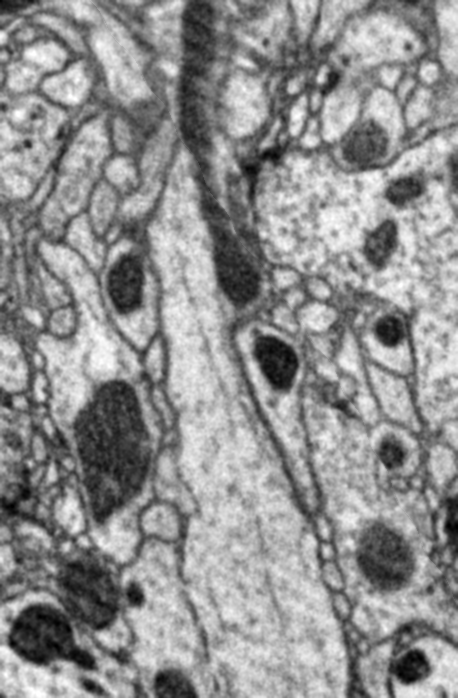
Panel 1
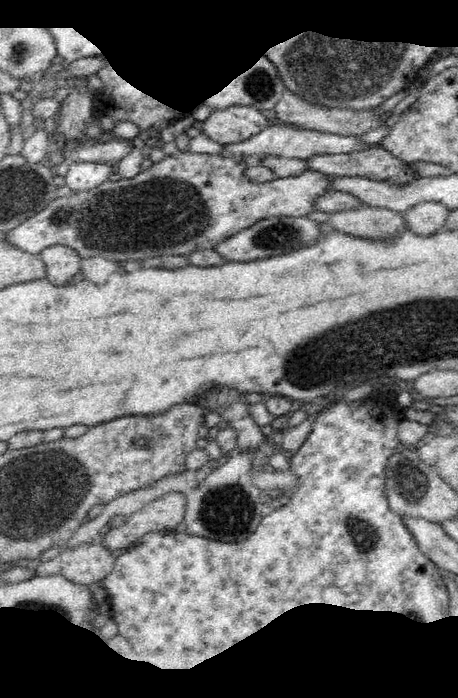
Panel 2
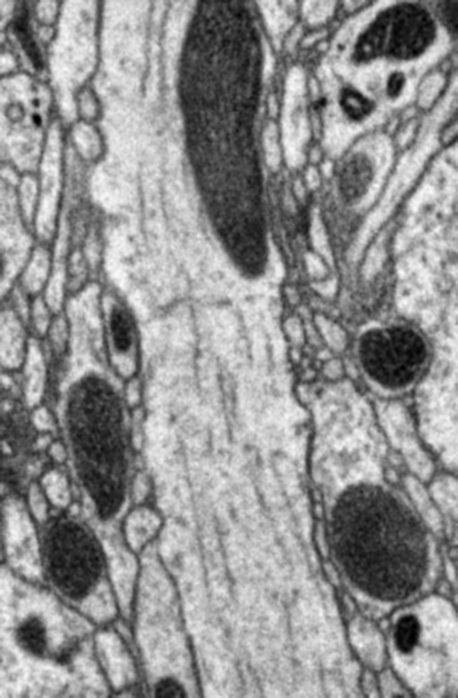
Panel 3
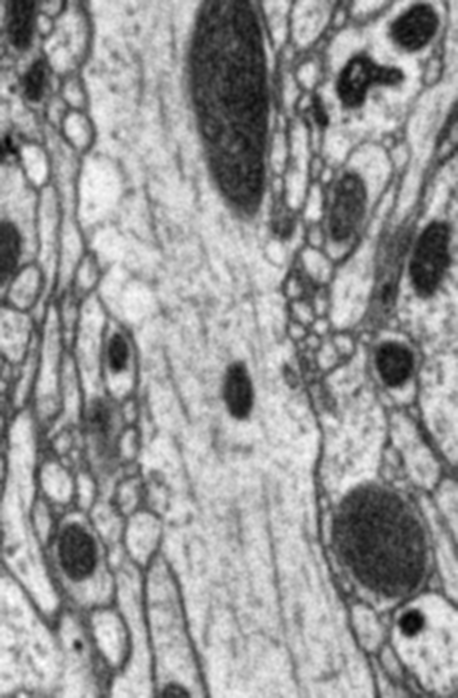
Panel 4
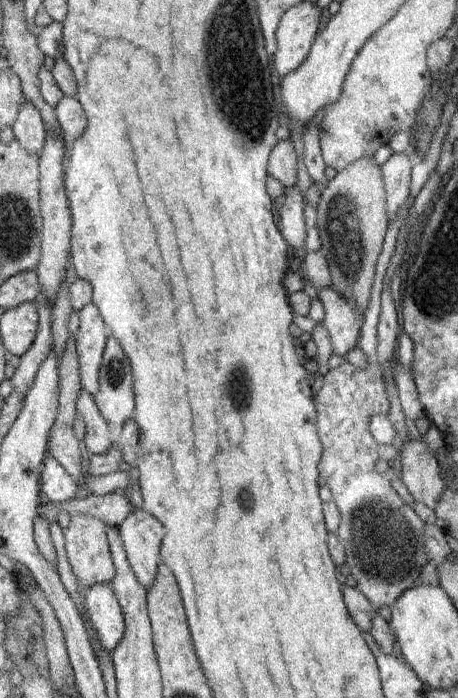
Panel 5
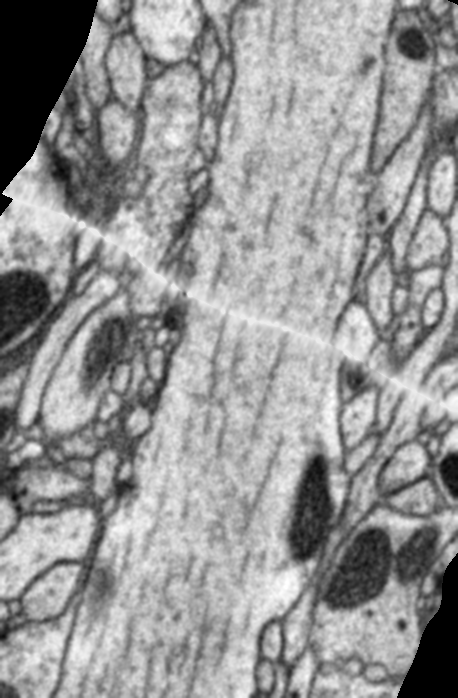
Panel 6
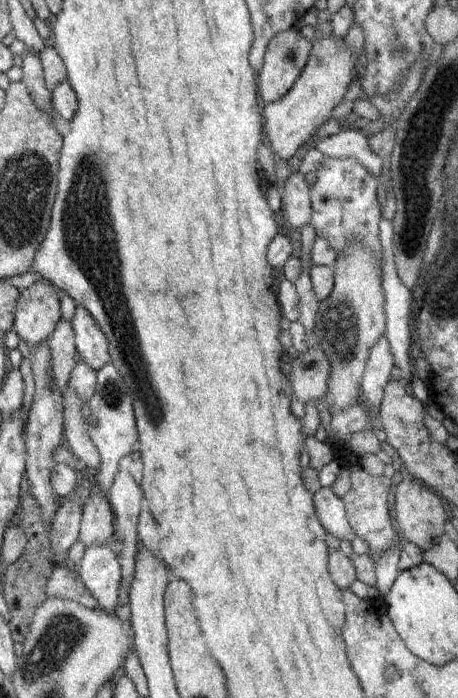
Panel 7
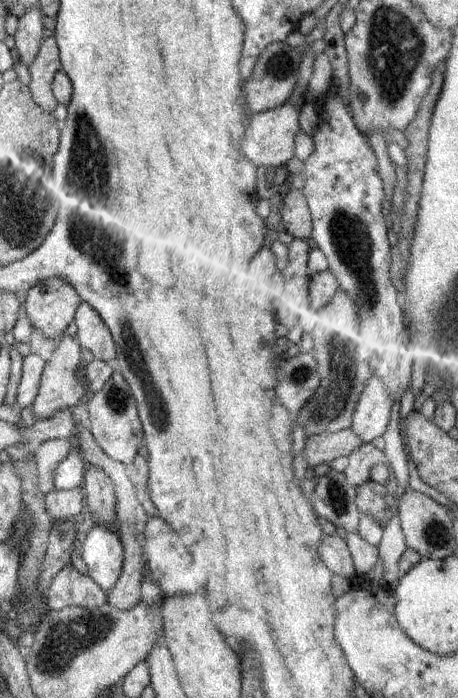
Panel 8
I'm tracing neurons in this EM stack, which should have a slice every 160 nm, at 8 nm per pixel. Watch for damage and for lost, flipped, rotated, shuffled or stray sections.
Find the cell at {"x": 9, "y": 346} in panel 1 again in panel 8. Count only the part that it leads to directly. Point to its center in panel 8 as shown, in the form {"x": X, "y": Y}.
{"x": 52, "y": 307}

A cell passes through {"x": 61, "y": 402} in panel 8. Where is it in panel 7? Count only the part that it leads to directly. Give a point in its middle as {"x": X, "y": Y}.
{"x": 62, "y": 343}

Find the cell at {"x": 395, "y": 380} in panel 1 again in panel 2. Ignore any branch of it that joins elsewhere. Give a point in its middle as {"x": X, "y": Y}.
{"x": 163, "y": 516}

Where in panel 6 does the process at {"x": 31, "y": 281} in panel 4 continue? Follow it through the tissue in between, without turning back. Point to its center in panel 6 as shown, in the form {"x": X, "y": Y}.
{"x": 420, "y": 497}

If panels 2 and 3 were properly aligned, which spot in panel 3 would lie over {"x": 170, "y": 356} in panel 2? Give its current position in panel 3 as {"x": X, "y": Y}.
{"x": 236, "y": 408}

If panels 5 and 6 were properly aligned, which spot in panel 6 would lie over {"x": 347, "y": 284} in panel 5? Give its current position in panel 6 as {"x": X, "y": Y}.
{"x": 101, "y": 357}

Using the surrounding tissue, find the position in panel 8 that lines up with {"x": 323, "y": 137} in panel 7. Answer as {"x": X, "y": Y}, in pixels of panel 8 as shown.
{"x": 318, "y": 135}

